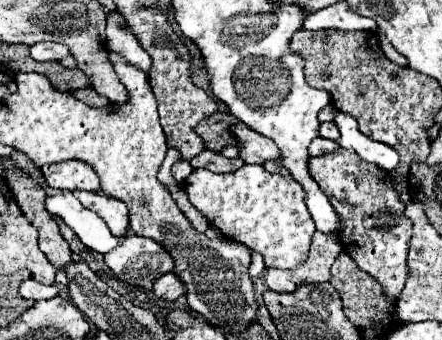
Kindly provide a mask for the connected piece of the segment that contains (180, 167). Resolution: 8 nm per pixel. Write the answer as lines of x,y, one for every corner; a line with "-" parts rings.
178,161
172,167
172,175
176,181
184,181
190,175
190,171
192,171
192,165
188,161

